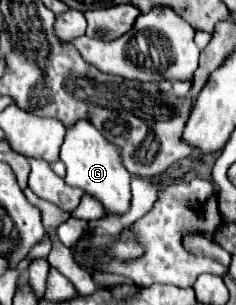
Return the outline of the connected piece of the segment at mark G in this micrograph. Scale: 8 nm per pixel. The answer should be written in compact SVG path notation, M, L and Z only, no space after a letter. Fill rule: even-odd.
M80 121L66 131L60 161L66 165L66 185L82 189L86 195L94 197L106 211L106 215L124 215L130 207L130 173L120 163L118 151L110 145L100 131L90 121Z

